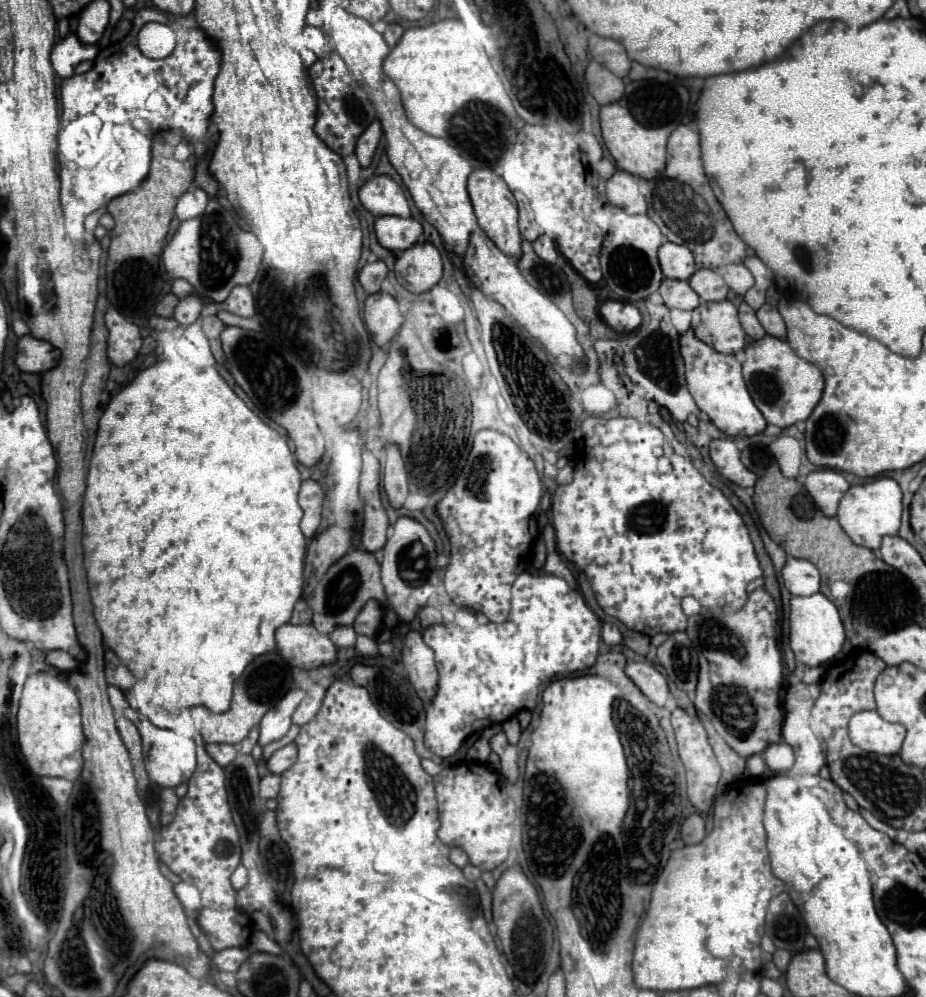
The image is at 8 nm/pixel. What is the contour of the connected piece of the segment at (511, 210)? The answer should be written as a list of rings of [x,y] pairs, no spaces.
[[[479,168],[469,176],[467,190],[469,190],[469,198],[471,198],[471,204],[473,204],[481,230],[495,242],[495,246],[501,252],[505,252],[505,256],[519,260],[521,258],[521,234],[519,234],[519,226],[517,226],[517,202],[515,202],[513,192],[503,182],[503,178],[499,178],[489,168]]]

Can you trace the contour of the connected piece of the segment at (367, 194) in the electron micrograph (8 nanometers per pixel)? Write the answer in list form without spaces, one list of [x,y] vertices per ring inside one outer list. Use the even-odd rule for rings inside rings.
[[[389,176],[367,180],[359,190],[359,200],[373,216],[411,216],[409,202],[401,186]]]

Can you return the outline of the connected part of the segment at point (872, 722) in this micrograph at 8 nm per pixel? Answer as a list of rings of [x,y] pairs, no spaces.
[[[875,710],[873,712],[857,712],[849,720],[849,738],[855,746],[893,756],[901,750],[905,740],[905,728],[901,724],[891,724],[883,720]]]

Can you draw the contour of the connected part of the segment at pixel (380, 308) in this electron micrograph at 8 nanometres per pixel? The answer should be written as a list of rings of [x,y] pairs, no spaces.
[[[387,292],[369,294],[363,308],[363,320],[377,346],[387,346],[389,340],[399,330],[403,316],[399,312],[397,300]]]

